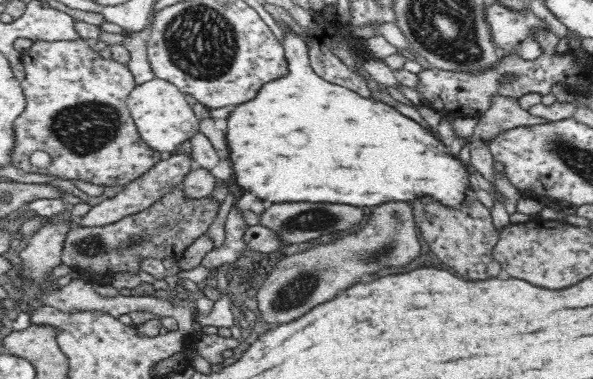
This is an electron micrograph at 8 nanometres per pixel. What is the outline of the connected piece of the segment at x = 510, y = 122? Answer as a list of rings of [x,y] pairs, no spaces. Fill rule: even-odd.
[[[495,93],[495,95],[489,97],[489,107],[478,118],[474,135],[475,139],[488,144],[495,137],[499,137],[501,133],[511,131],[515,127],[527,127],[547,122],[547,120],[536,118],[527,110],[521,108],[518,98]]]

